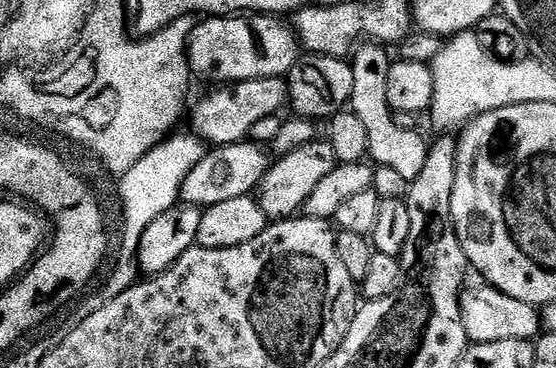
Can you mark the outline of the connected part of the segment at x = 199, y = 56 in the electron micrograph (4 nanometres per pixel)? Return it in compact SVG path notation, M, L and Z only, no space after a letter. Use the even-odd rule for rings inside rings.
M210 16L205 20L199 21L202 23L197 23L194 26L194 31L192 32L192 36L190 37L190 45L188 47L188 59L190 62L191 71L195 75L198 74L202 78L215 78L215 83L218 84L233 84L235 82L247 82L248 80L260 80L261 78L286 78L289 75L290 70L295 66L300 57L300 43L298 38L294 35L293 29L289 25L286 26L285 21L279 20L274 16L254 16L247 21L245 17L242 16Z

